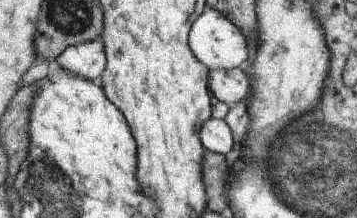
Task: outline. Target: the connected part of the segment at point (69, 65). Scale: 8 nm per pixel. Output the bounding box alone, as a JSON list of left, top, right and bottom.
[56,39,107,79]

